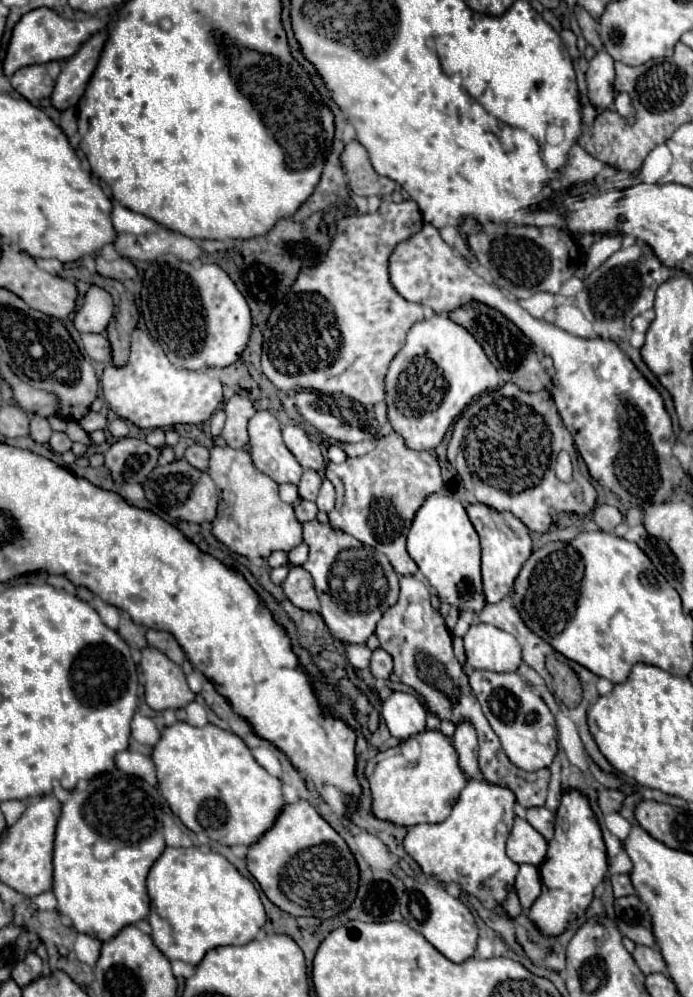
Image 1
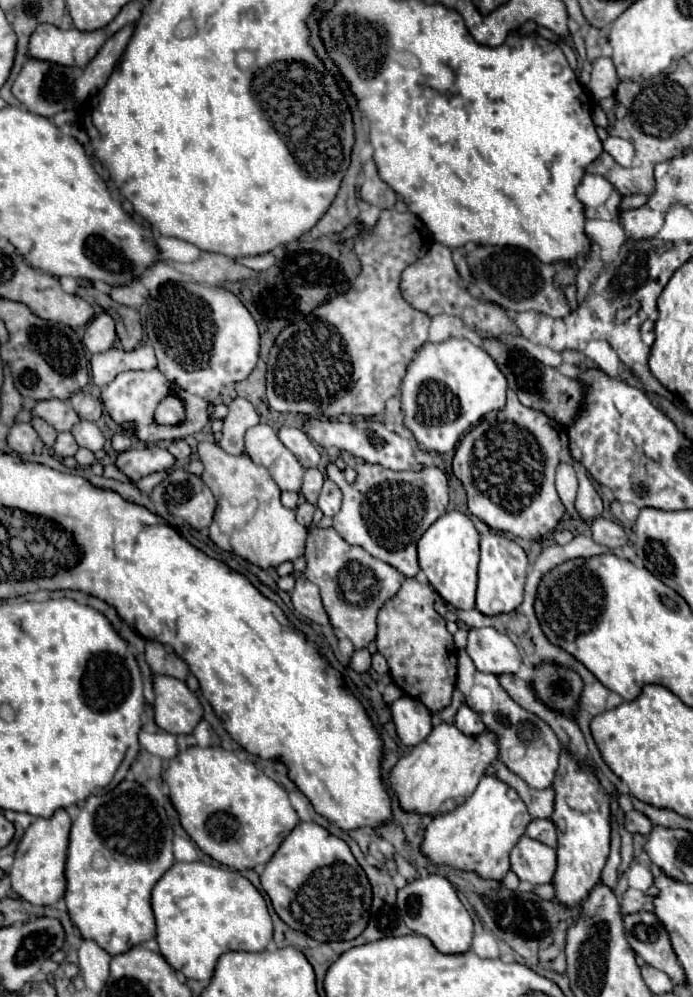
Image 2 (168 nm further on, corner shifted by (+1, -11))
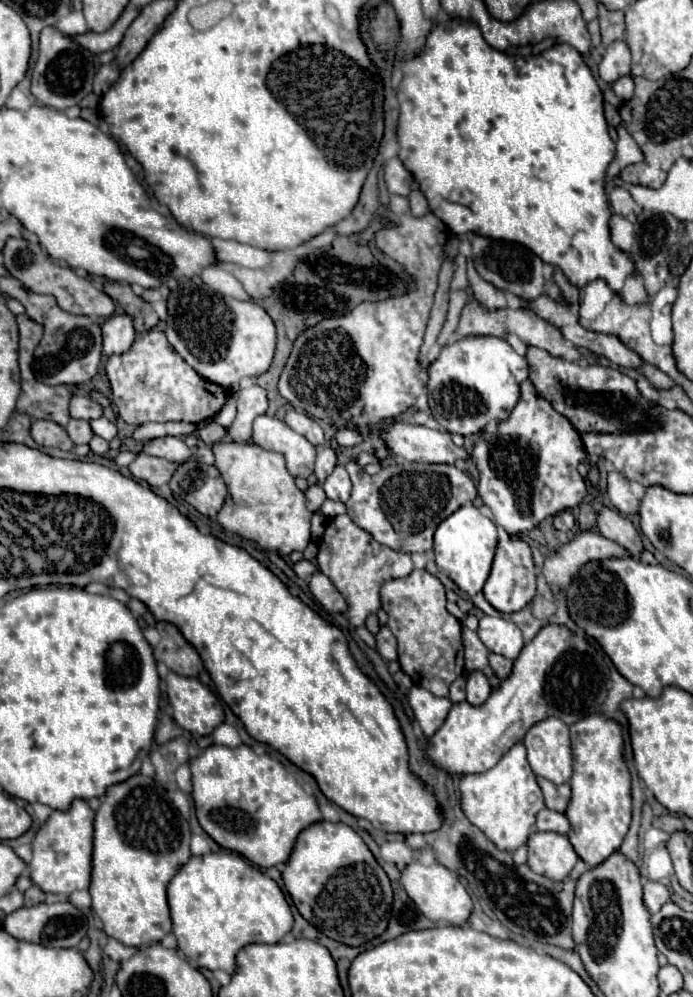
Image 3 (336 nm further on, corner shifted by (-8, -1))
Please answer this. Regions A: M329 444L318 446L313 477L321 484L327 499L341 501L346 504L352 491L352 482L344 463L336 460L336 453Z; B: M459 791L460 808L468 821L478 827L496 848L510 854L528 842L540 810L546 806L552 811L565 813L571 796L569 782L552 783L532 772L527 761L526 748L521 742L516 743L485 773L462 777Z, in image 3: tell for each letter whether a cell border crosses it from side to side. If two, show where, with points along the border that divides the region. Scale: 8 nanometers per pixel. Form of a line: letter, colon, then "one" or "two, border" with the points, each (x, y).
A: two, border (339, 462), (323, 481), (323, 484)
B: two, border (537, 776), (535, 781), (542, 793), (545, 805)

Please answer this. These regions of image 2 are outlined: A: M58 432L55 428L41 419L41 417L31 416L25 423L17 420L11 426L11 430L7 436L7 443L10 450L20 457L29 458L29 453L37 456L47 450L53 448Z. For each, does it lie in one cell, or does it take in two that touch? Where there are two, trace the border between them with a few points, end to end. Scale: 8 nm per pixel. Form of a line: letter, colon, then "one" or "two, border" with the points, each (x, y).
A: two, border (28, 419), (38, 434), (46, 448)

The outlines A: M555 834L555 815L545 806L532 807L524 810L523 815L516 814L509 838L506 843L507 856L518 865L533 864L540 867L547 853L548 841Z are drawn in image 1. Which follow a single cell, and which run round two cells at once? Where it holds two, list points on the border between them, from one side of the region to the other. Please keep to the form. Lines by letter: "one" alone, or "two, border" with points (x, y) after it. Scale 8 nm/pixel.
A: two, border (523, 815), (534, 828), (547, 841)

